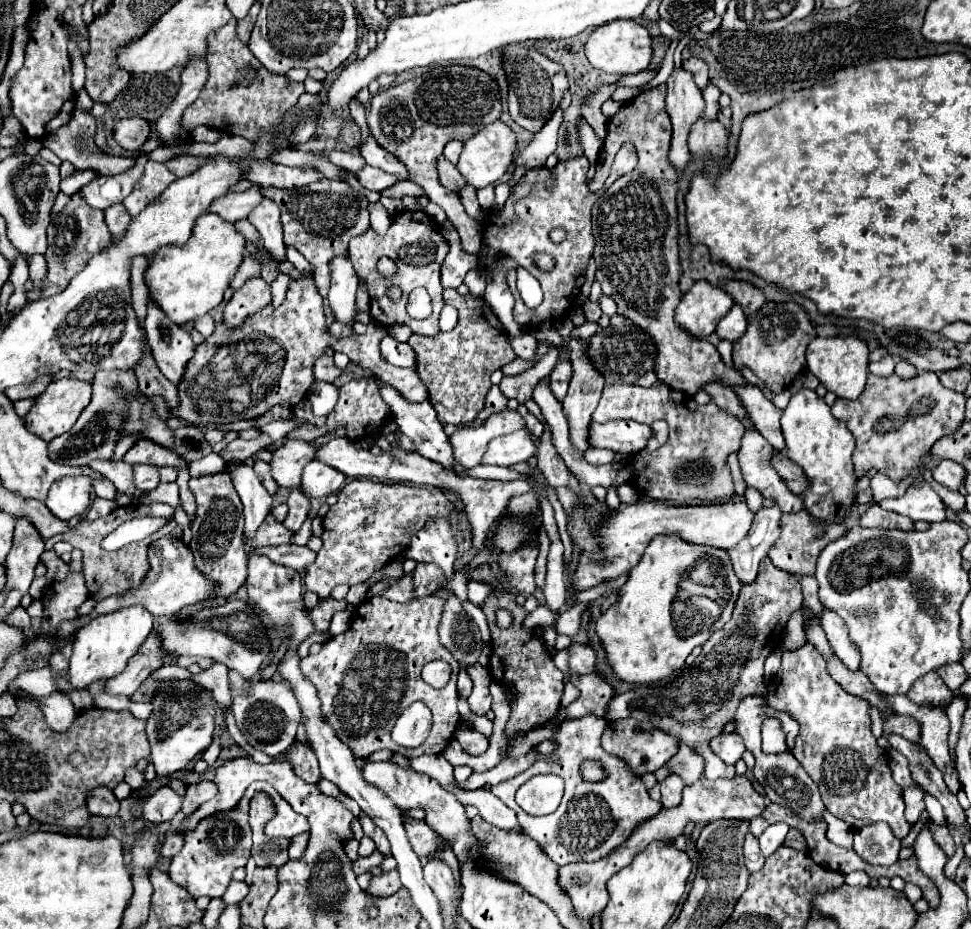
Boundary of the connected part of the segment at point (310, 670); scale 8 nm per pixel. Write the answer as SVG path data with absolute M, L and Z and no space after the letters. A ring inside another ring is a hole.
M369 596L353 610L351 624L343 634L329 638L319 654L309 654L301 660L303 674L307 674L317 688L323 716L357 758L371 756L381 748L395 750L407 758L441 754L451 742L461 720L457 712L459 662L439 644L437 626L441 612L443 600L437 596L415 598L407 604ZM431 660L445 660L451 664L453 672L445 688L437 690L421 680L421 670ZM415 700L423 700L433 712L433 732L421 746L403 748L391 740L389 730L401 710Z

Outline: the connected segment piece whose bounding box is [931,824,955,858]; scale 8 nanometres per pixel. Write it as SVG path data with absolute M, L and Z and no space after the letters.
M931 824L931 832L933 832L933 838L935 842L945 850L945 854L951 858L953 852L955 852L955 842L953 842L953 836L949 832L947 826L937 826L937 824Z

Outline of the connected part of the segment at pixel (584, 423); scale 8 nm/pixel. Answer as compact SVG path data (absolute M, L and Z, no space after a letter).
M577 338L569 342L571 348L571 364L573 364L573 380L569 384L569 392L563 400L563 412L569 422L569 438L571 444L585 454L585 450L591 448L589 444L589 422L591 414L597 408L601 390L603 390L603 378L601 374L587 362L583 350L585 340Z

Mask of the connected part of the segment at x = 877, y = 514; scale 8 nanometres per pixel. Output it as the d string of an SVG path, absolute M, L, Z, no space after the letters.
M871 504L863 514L859 524L863 528L901 528L901 530L913 530L913 520L911 518L903 518L901 514L895 512L887 512L883 510L879 504Z

